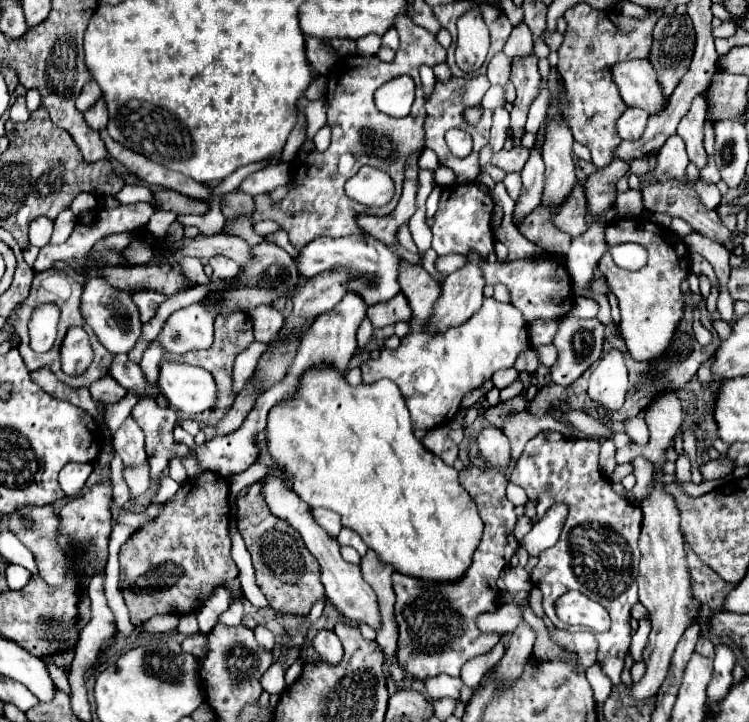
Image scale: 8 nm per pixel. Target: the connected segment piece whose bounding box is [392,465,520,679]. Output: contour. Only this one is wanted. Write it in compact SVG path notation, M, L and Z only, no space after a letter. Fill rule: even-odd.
M470 465L460 471L460 483L478 505L480 517L484 521L484 537L466 575L456 583L442 585L432 585L428 581L418 581L398 573L392 575L392 587L396 593L394 613L400 625L398 661L418 679L428 679L440 673L458 677L466 661L492 651L500 637L478 633L474 619L480 613L498 609L496 581L520 547L520 543L514 539L514 525L518 517L514 513L514 505L506 499L506 475L498 469L480 469Z

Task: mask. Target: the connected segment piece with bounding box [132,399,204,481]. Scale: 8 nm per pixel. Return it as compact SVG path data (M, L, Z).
M142 399L134 405L132 409L132 417L134 421L142 427L144 435L146 435L146 453L148 453L148 461L150 461L150 477L156 481L162 477L162 471L168 467L168 463L172 461L172 457L180 457L184 461L184 466L188 477L199 477L204 470L198 465L194 453L190 453L190 449L186 445L178 445L172 437L174 425L176 425L176 413L168 407L160 407L156 401L150 399Z

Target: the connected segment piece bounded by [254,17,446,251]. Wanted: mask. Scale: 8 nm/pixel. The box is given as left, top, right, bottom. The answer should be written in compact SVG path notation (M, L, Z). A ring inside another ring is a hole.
M400 17L396 21L396 29L400 35L400 49L396 51L396 57L392 63L384 63L378 57L340 57L338 63L334 65L334 71L328 73L328 93L326 93L326 113L328 113L328 125L332 127L332 143L330 147L320 153L316 147L300 147L296 161L292 163L292 187L286 199L280 203L272 203L270 193L257 195L256 211L254 211L254 221L260 219L272 219L280 223L280 227L290 235L290 243L296 251L304 249L310 241L316 237L346 237L350 233L360 233L362 229L356 225L354 215L358 211L366 211L372 215L388 215L394 211L398 205L400 193L402 193L402 181L404 181L404 161L406 155L412 151L424 149L424 139L422 139L422 125L424 125L424 97L422 97L422 83L418 69L420 65L434 67L438 63L446 61L446 51L438 43L436 35L430 31L418 27L412 23L410 17ZM400 75L410 75L416 83L416 101L414 109L410 111L408 117L394 119L384 113L380 113L374 107L374 91L400 77ZM370 165L370 167L380 167L386 171L394 185L396 185L396 195L392 197L390 205L384 207L366 207L356 201L348 201L344 195L344 183L358 173L360 167Z

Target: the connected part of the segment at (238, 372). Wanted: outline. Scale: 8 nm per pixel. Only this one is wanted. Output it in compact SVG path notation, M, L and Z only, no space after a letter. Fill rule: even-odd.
M254 341L248 349L244 349L238 357L236 357L236 365L234 365L234 391L238 393L238 389L242 387L242 381L246 377L250 377L254 373L254 367L260 359L260 355L268 349L268 345Z

